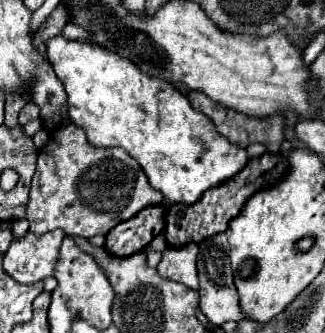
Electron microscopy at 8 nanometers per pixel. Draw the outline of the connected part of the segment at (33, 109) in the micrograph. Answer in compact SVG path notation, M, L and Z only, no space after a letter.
M30 102L30 104L26 104L26 106L20 110L18 122L24 126L26 122L30 122L30 120L34 120L34 118L40 118L40 108L38 108L34 102Z

